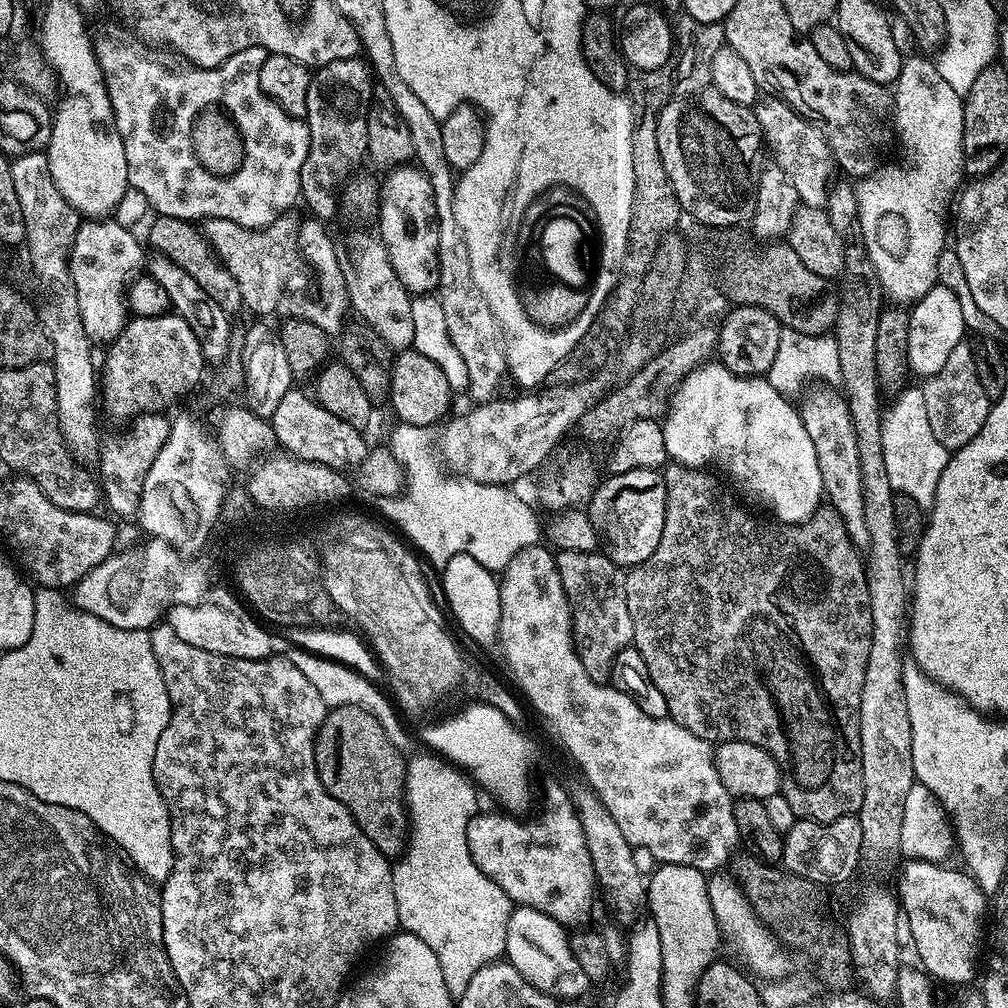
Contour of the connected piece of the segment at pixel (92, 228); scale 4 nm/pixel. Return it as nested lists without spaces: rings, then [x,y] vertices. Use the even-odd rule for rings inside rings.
[[[88,218],[74,234],[68,255],[68,273],[78,294],[82,326],[93,345],[104,346],[116,339],[130,319],[126,303],[128,285],[141,275],[146,264],[145,245],[116,218]]]

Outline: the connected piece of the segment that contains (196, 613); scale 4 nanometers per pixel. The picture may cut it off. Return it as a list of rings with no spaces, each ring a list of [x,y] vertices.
[[[215,588],[196,604],[174,606],[168,612],[166,623],[172,627],[174,634],[178,634],[182,642],[190,642],[190,646],[223,656],[266,660],[273,655],[272,636],[267,632],[269,629],[236,596],[237,601],[226,589]]]

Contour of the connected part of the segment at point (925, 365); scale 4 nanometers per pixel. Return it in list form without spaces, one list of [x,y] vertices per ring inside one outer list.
[[[937,283],[911,307],[908,317],[908,371],[913,377],[938,374],[946,358],[967,335],[965,318],[958,296],[949,287]]]

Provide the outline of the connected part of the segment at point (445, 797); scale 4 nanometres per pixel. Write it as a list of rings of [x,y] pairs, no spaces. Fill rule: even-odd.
[[[436,754],[425,755],[426,756],[416,756],[413,760],[409,759],[404,770],[404,794],[410,821],[410,835],[408,837],[406,851],[395,861],[392,870],[394,902],[398,902],[400,928],[403,929],[403,931],[414,934],[418,938],[422,938],[422,942],[426,942],[426,946],[430,946],[430,950],[434,950],[434,954],[438,954],[438,966],[442,966],[442,978],[446,978],[446,986],[450,990],[450,994],[453,998],[459,998],[466,990],[466,986],[470,986],[470,978],[474,978],[474,974],[478,974],[478,970],[482,970],[482,966],[495,964],[504,956],[506,926],[510,922],[510,914],[512,913],[514,905],[512,899],[510,899],[493,880],[486,878],[486,874],[482,874],[482,870],[474,862],[474,858],[468,849],[468,843],[466,842],[466,826],[478,812],[478,808],[476,808],[477,789],[474,787],[473,781],[469,779],[460,768],[445,762],[440,756]]]

